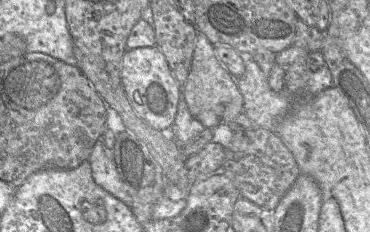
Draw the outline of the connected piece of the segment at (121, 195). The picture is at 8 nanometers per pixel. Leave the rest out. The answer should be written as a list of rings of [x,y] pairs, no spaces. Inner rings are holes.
[[[104,134],[95,142],[88,161],[96,184],[130,207],[132,199],[119,177],[113,152],[104,143]]]

